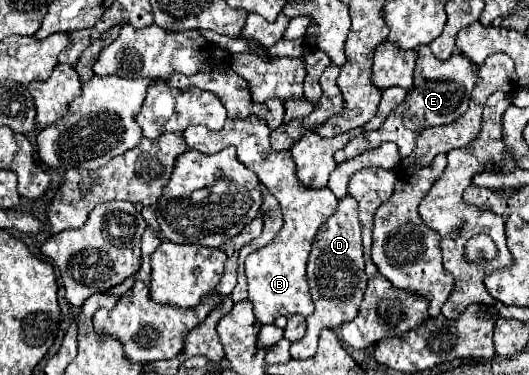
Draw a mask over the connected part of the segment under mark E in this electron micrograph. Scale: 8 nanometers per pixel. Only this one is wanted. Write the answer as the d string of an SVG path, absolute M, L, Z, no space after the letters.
M420 46L416 52L418 52L418 60L416 60L416 70L414 70L414 88L408 92L406 100L394 108L394 112L386 118L386 122L378 130L366 130L360 136L352 138L342 150L338 150L334 154L334 160L338 164L370 148L376 148L382 142L394 142L400 148L400 156L404 158L414 150L414 140L424 128L452 124L468 110L468 102L470 102L472 88L476 82L476 72L478 72L468 62L468 58L464 58L462 54L454 54L450 56L450 60L442 62L434 58L428 46Z

